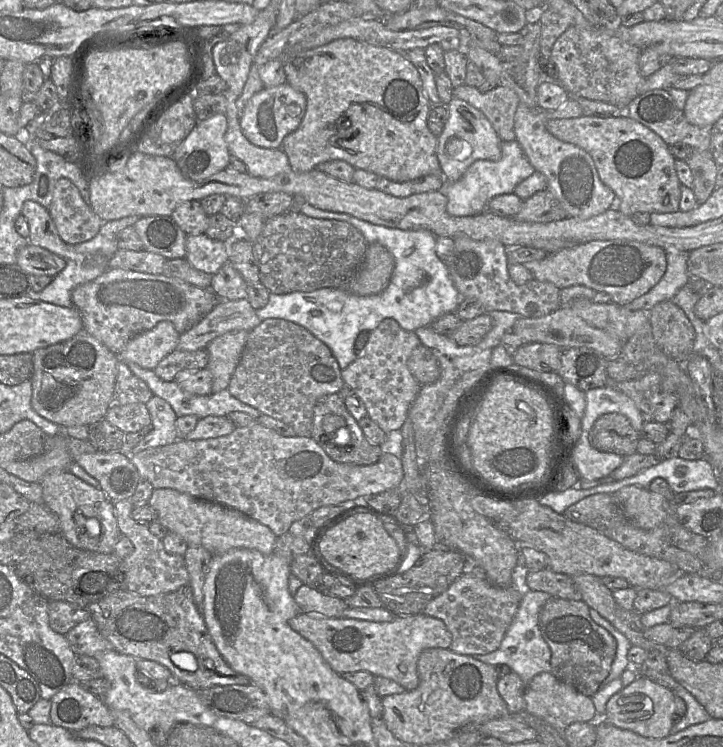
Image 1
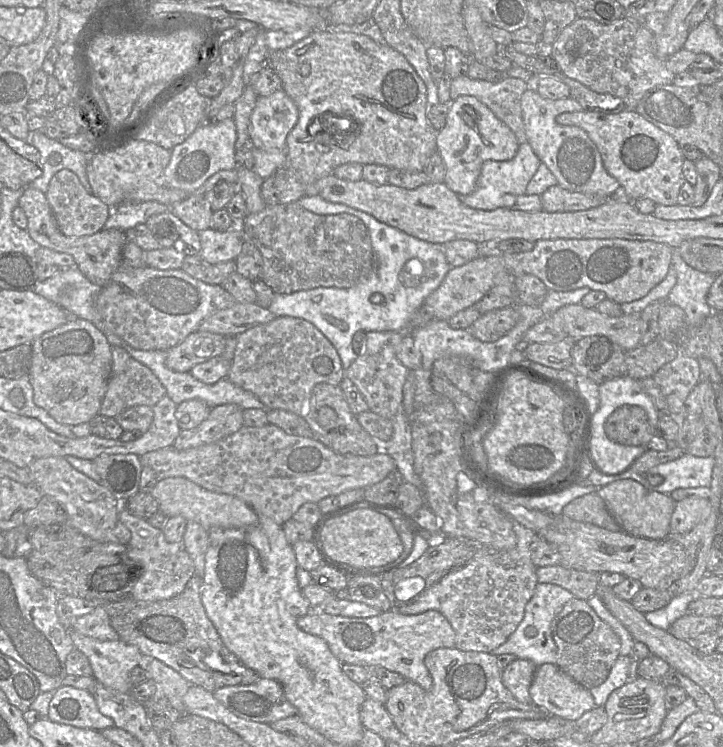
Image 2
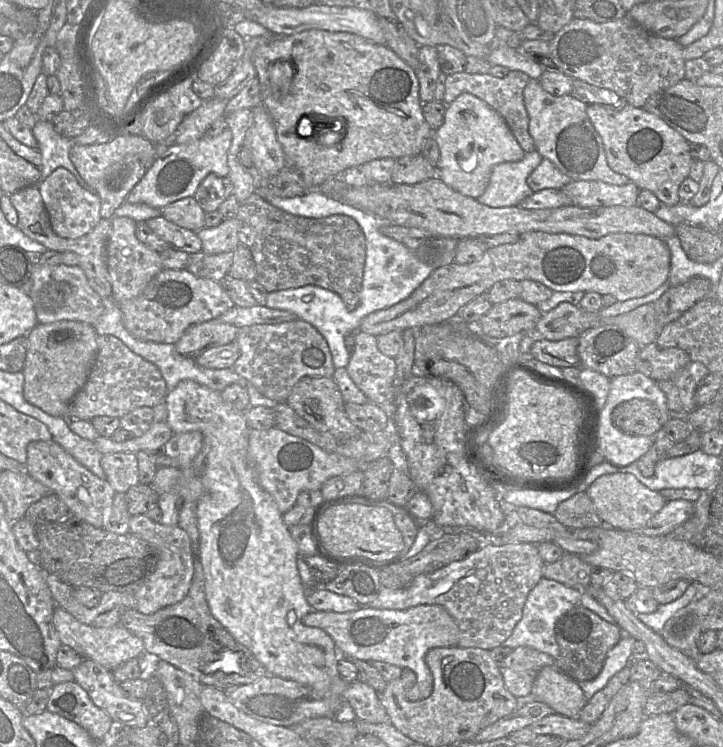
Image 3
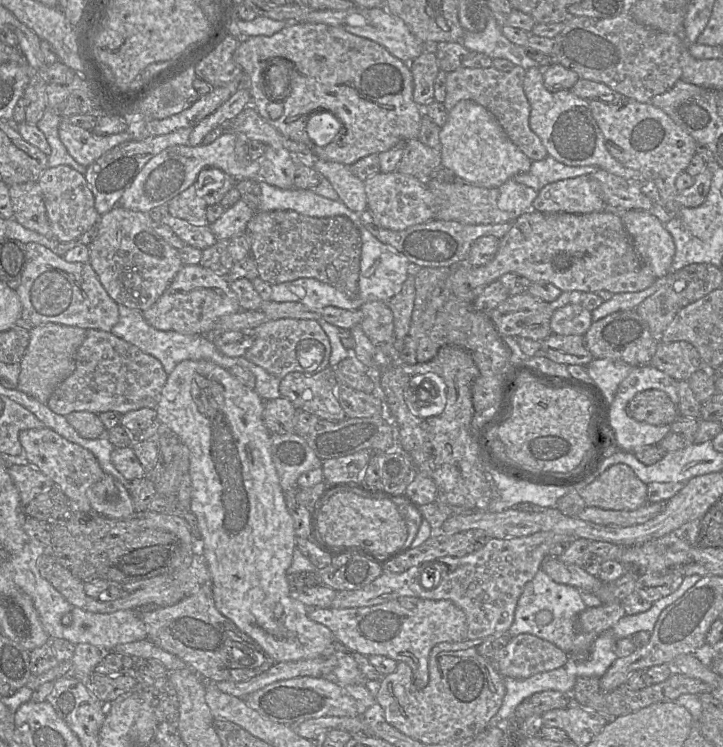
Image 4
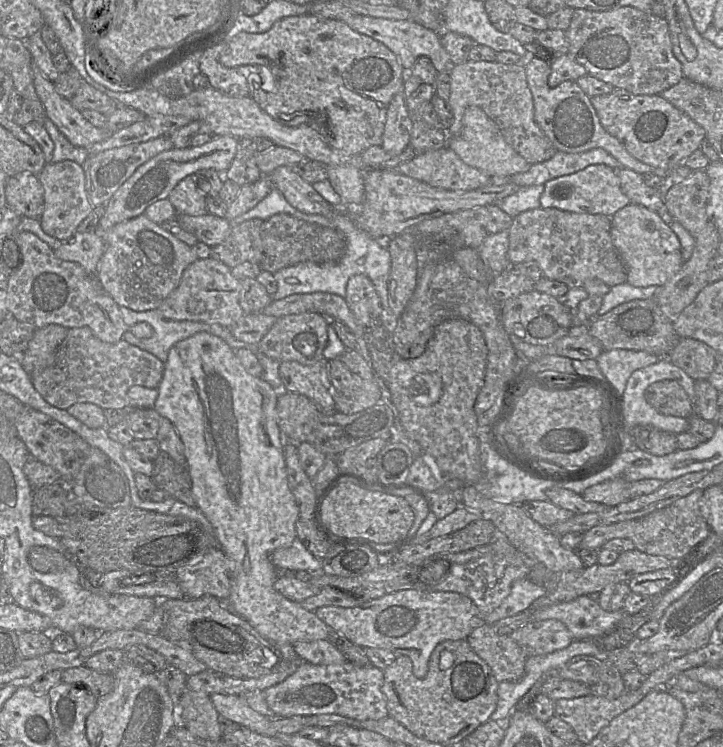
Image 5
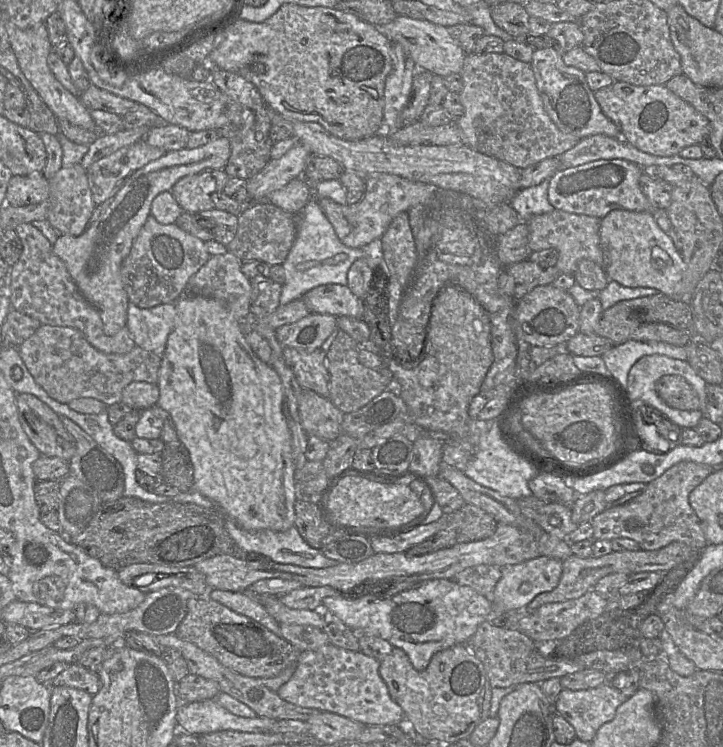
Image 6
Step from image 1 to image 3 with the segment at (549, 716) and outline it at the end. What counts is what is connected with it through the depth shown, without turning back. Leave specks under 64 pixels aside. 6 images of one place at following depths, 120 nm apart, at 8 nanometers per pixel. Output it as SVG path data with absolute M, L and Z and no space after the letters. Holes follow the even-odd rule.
M546 666L541 669L534 681L532 693L555 713L570 718L579 718L588 702L579 683L557 666Z

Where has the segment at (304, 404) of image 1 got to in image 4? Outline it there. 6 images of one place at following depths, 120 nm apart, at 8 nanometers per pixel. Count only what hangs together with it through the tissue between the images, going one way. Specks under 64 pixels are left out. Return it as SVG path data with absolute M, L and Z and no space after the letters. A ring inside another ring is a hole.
M295 318L269 320L254 330L254 342L244 357L279 379L290 372L315 374L329 366L331 353L329 338L317 320Z

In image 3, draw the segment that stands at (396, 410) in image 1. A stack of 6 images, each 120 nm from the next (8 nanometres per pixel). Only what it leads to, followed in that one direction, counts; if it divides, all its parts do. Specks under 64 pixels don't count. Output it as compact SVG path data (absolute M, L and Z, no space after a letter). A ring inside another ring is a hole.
M362 331L356 333L346 367L354 383L370 402L379 405L393 400L396 362L378 349L377 336Z

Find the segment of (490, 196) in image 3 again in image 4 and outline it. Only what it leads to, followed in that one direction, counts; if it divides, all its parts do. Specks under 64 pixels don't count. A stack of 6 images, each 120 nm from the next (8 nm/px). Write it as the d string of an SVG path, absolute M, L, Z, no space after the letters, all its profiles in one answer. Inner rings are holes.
M514 178L498 187L497 206L501 211L521 215L532 209L532 203L538 195L537 190L517 183Z

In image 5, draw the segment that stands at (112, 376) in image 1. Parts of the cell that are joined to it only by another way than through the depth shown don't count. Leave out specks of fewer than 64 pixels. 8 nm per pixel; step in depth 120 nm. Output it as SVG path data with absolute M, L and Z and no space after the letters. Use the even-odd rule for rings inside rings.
M49 324L35 330L28 348L20 357L21 364L30 378L54 362L55 352L67 333L68 328L58 324Z

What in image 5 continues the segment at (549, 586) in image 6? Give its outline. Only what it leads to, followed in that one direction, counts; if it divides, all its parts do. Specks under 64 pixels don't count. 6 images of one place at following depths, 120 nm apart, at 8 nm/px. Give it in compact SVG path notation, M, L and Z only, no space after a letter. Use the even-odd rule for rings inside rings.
M527 578L516 580L510 594L485 617L485 622L492 625L503 618L516 615L546 593L548 590L544 586L536 585Z

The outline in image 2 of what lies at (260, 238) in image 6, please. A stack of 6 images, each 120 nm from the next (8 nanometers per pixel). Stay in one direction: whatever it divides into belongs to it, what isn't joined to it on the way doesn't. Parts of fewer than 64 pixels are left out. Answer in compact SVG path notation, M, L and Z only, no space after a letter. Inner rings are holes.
M195 254L185 256L181 269L204 283L220 285L232 272L236 271L236 264L234 260L211 264Z

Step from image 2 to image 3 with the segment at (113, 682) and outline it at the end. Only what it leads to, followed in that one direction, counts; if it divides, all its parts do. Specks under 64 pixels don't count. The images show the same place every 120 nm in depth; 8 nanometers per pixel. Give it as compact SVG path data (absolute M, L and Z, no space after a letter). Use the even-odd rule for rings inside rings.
M58 605L54 609L53 623L62 644L70 646L83 658L93 660L110 671L130 659L139 658L145 652L142 640L121 624L110 628L89 626L76 620Z

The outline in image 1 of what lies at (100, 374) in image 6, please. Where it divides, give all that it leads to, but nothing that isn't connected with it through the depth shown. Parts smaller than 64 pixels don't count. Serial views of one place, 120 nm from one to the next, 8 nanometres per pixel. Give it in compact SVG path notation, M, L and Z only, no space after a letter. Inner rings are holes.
M122 360L117 364L117 379L110 406L131 403L146 404L154 396L148 385L132 373L129 366Z

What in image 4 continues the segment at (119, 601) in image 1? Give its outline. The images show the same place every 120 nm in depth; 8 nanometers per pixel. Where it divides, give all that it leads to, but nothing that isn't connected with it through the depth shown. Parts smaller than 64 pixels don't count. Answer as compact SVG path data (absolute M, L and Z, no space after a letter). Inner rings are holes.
M212 584L203 585L174 605L150 606L138 612L145 625L147 639L181 659L202 680L244 682L268 671L276 663L254 639L219 612Z

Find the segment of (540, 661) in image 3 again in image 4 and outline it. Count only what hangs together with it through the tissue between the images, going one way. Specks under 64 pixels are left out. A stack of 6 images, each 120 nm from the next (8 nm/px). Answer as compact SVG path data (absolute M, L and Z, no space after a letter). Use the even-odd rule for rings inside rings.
M520 634L513 637L505 647L492 652L492 661L504 678L524 679L538 673L558 669L566 664L569 654L553 643L532 634Z

